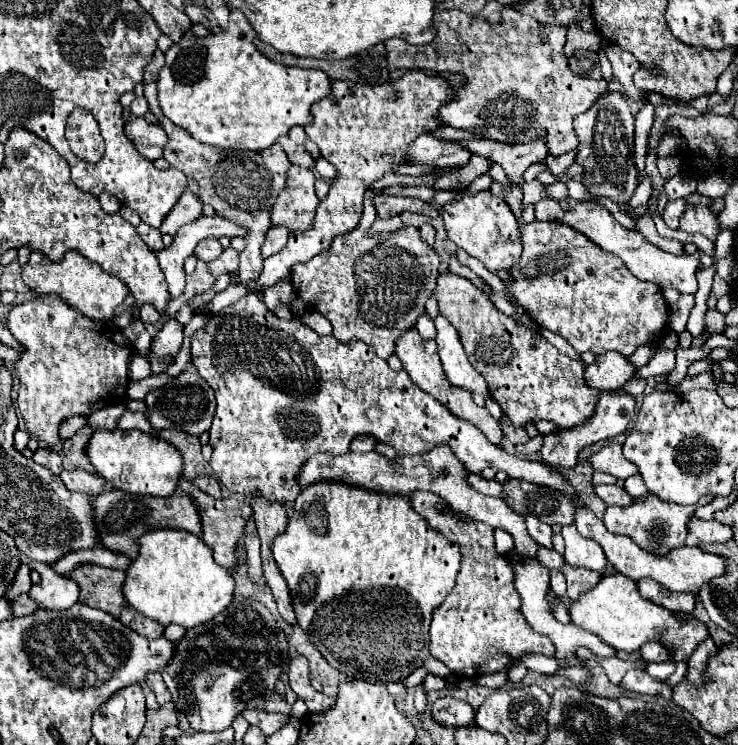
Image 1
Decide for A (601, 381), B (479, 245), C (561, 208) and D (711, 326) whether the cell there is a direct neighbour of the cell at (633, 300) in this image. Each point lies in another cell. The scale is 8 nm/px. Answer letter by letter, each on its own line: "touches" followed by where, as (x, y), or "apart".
A: touches (614, 351)
B: touches (522, 248)
C: touches (602, 249)
D: apart

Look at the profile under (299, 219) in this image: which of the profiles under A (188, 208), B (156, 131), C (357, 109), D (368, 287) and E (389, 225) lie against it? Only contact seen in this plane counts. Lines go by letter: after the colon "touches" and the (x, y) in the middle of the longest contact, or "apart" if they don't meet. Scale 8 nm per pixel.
A: apart
B: apart
C: touches (311, 225)
D: apart
E: apart

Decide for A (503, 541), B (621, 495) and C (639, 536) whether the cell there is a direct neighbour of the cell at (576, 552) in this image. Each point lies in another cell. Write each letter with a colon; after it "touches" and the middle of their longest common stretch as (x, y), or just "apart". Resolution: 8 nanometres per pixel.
A: apart
B: apart
C: apart

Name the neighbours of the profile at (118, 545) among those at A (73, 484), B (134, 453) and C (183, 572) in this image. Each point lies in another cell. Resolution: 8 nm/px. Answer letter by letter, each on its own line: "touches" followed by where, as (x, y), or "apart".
A: touches (100, 493)
B: touches (141, 494)
C: touches (162, 528)

